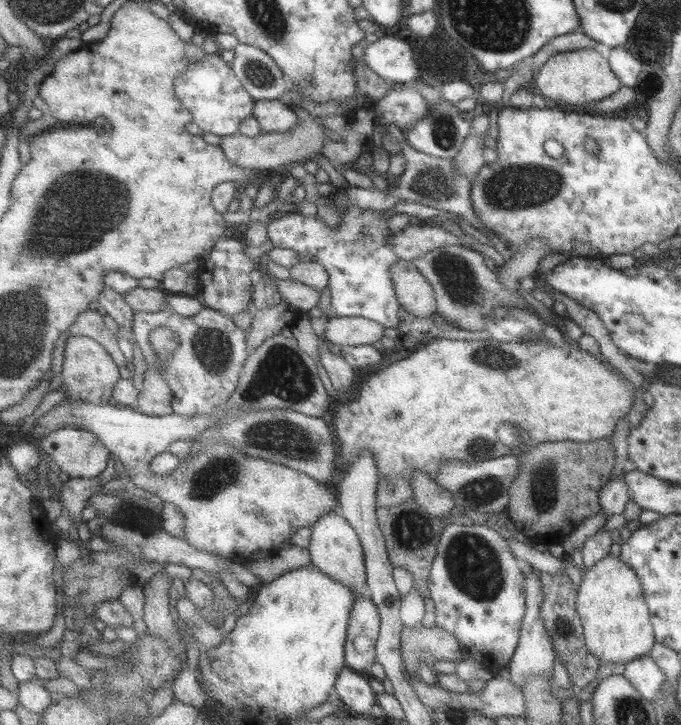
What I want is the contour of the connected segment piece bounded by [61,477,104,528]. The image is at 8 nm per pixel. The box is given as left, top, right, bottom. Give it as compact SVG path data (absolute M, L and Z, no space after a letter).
M74 477L64 484L62 488L63 505L73 517L77 528L80 528L84 520L84 510L91 498L104 489L103 480L100 477Z

